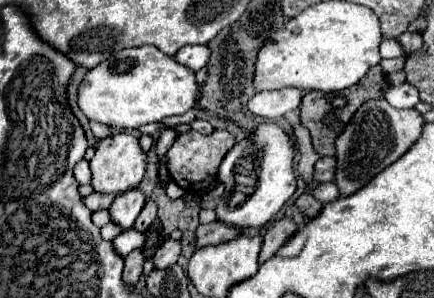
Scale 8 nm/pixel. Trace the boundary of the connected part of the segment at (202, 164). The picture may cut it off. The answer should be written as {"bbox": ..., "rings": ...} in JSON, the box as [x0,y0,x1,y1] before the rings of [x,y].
{"bbox":[167,130,235,192],"rings":[[[187,130],[187,132],[183,132],[183,134],[179,134],[175,138],[173,146],[167,152],[169,176],[173,178],[173,182],[177,182],[187,192],[203,190],[203,188],[207,188],[215,180],[217,168],[219,168],[221,160],[225,158],[225,154],[233,146],[235,146],[235,138],[227,130],[215,130],[209,136],[203,136],[203,134],[195,132],[195,130]]]}

